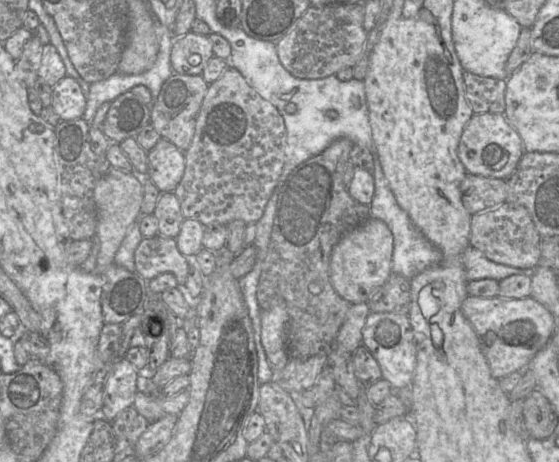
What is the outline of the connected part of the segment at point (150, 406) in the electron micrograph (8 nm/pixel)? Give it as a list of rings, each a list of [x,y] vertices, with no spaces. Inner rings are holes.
[[[189,387],[173,397],[152,398],[137,391],[133,406],[149,423],[153,423],[168,414],[179,415],[189,400]]]

